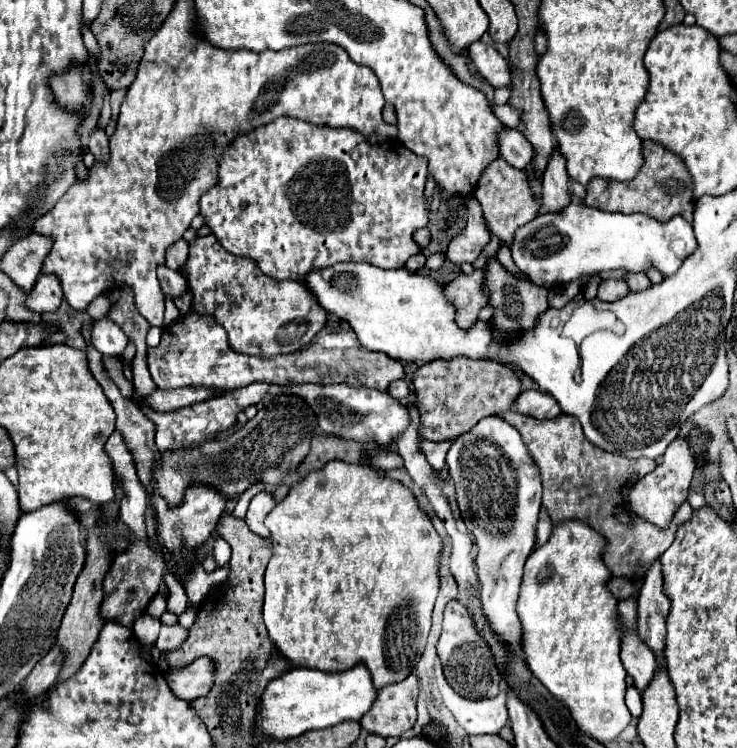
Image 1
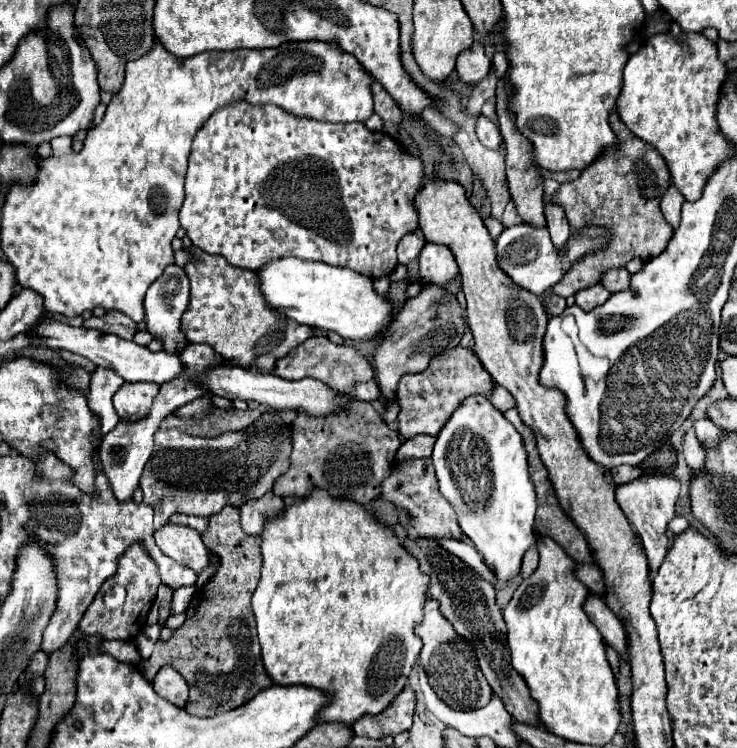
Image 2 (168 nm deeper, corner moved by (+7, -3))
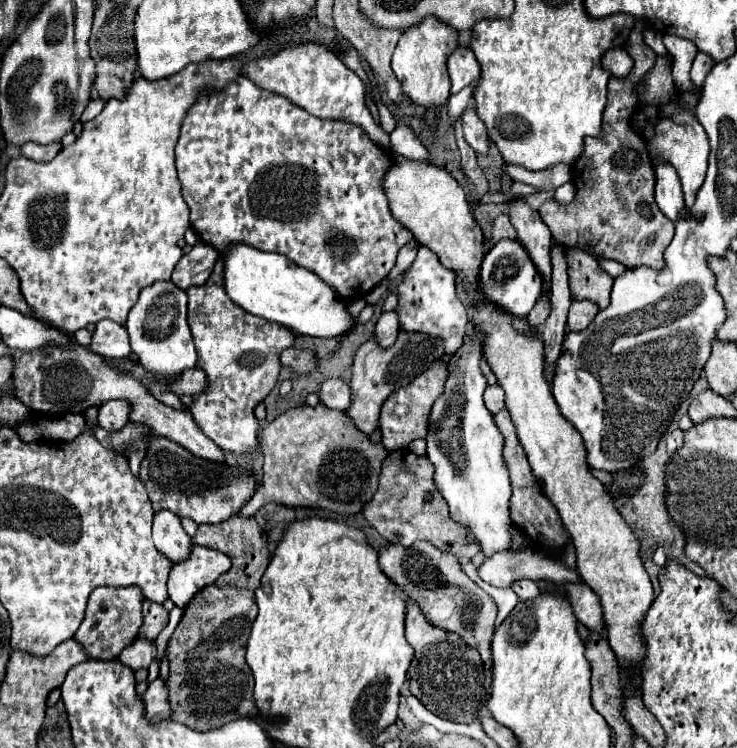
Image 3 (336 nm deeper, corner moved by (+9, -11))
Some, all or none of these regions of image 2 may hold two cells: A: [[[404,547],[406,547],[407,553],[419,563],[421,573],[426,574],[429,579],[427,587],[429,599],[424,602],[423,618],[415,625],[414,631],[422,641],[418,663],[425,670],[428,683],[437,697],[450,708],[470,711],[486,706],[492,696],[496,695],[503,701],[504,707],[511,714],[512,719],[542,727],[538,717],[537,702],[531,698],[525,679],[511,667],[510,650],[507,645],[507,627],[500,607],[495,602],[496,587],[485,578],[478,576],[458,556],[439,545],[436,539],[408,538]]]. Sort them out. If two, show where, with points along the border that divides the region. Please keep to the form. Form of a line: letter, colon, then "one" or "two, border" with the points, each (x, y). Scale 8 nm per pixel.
A: two, border (429, 599), (432, 598), (438, 604), (440, 613), (471, 645), (480, 671), (494, 694)

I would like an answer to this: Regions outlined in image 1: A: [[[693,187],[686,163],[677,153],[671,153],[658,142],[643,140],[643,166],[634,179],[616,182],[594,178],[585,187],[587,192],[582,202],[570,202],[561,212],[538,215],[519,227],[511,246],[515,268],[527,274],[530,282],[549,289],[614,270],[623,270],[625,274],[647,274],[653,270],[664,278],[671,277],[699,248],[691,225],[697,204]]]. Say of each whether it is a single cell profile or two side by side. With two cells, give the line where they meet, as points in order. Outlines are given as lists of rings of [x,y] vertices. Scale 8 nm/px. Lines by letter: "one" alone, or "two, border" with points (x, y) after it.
A: two, border (582, 201), (595, 208), (642, 213), (662, 221), (680, 214), (690, 224)

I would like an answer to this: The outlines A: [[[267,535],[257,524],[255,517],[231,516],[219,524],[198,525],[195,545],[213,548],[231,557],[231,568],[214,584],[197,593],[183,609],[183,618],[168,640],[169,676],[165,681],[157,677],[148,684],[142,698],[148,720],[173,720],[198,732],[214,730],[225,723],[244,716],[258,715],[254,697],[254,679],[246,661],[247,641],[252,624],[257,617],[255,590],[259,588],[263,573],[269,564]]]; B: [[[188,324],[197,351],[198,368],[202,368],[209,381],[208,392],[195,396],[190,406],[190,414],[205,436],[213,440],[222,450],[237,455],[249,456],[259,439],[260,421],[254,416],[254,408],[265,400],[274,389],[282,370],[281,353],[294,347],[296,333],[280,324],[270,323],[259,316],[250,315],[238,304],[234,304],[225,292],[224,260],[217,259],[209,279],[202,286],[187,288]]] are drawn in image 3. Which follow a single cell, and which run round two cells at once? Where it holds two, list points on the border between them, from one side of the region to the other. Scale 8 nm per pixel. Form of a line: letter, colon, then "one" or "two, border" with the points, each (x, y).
A: two, border (166, 681), (169, 702), (171, 704), (170, 718)
B: one

